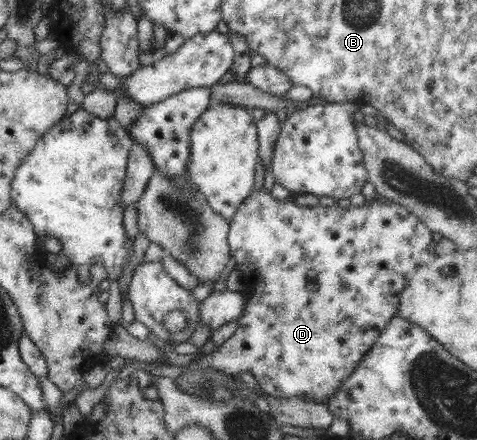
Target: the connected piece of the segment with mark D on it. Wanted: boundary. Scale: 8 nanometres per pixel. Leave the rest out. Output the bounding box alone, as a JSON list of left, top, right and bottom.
[197,188,435,403]

